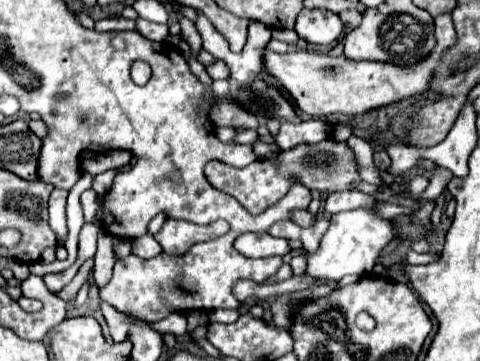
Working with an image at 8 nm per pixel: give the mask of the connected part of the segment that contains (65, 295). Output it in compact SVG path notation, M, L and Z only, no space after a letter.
M88 260L88 262L84 262L84 266L80 268L80 272L74 276L74 280L70 282L70 284L66 284L60 292L54 292L56 296L60 296L62 300L72 300L72 298L76 298L76 294L78 294L78 290L80 290L80 286L84 284L84 280L88 278L88 272L90 272L90 268L92 268L92 260Z

